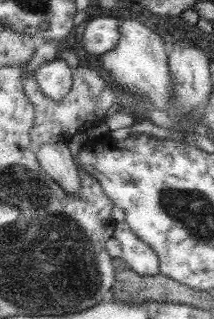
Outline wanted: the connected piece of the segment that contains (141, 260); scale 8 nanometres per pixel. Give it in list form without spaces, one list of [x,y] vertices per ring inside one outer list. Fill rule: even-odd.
[[[126,222],[114,224],[114,234],[112,238],[118,240],[120,244],[120,260],[138,276],[156,276],[160,274],[158,270],[158,256],[154,250],[144,244],[130,228]]]

